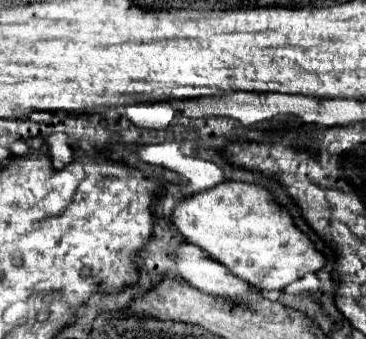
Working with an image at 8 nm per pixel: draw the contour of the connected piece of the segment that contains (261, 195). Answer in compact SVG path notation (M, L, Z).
M240 181L220 183L184 199L176 205L172 217L188 243L200 245L212 259L260 289L284 289L306 273L322 269L326 263L324 253L296 227L288 209L264 185Z

